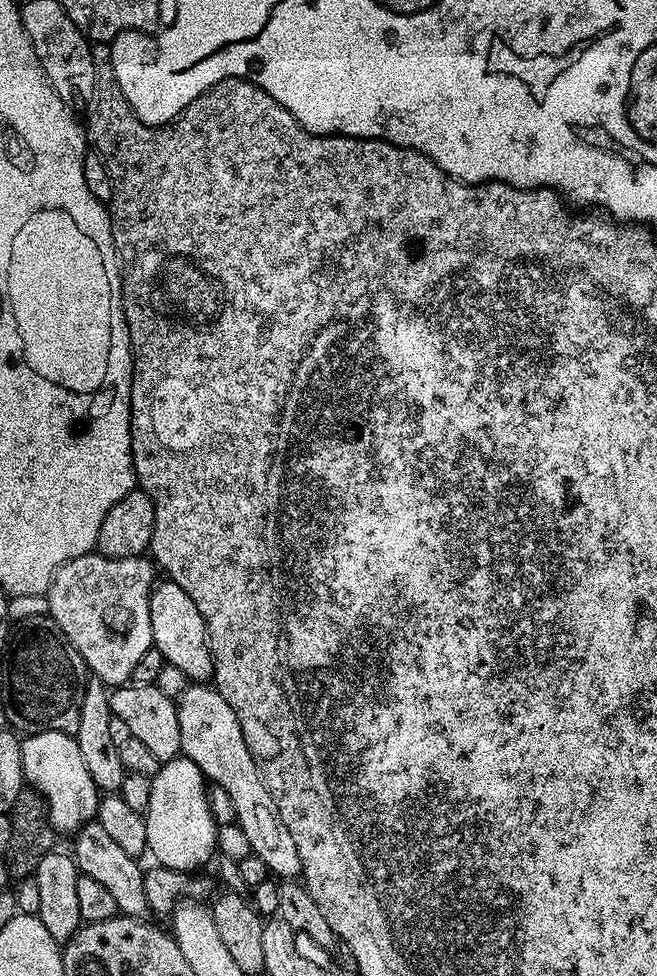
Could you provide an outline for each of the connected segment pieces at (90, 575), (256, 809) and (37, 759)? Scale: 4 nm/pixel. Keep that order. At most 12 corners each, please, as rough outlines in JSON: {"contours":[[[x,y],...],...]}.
{"contours":[[[144,556],[52,574],[47,615],[105,686],[154,647]],[[189,686],[181,753],[226,790],[252,855],[295,881],[298,846],[226,698]],[[25,735],[22,766],[57,833],[96,820],[101,797],[75,736]]]}

